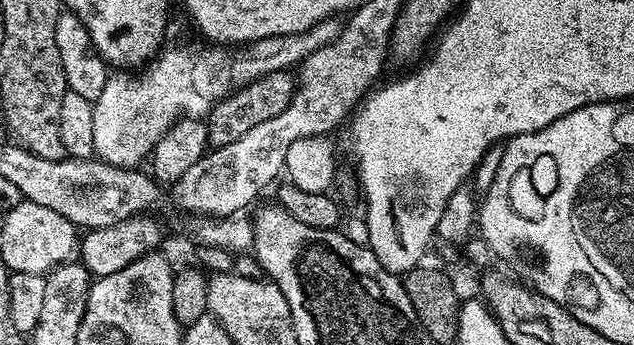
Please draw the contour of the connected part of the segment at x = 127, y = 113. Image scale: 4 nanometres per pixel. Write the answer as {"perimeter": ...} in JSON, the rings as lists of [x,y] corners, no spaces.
{"perimeter":[[[337,16],[326,17],[320,23],[308,27],[303,33],[292,35],[276,35],[268,39],[249,42],[241,47],[223,47],[217,43],[207,44],[207,49],[189,49],[186,45],[178,45],[175,49],[163,48],[141,70],[139,77],[130,71],[114,71],[109,74],[104,91],[99,93],[93,101],[93,156],[109,165],[121,169],[136,169],[143,163],[142,160],[153,154],[156,143],[174,126],[175,121],[183,117],[205,118],[216,103],[220,103],[230,93],[235,93],[240,87],[268,75],[272,71],[281,69],[293,70],[301,65],[302,61],[312,53],[318,51],[332,41],[342,30],[343,22]]]}

